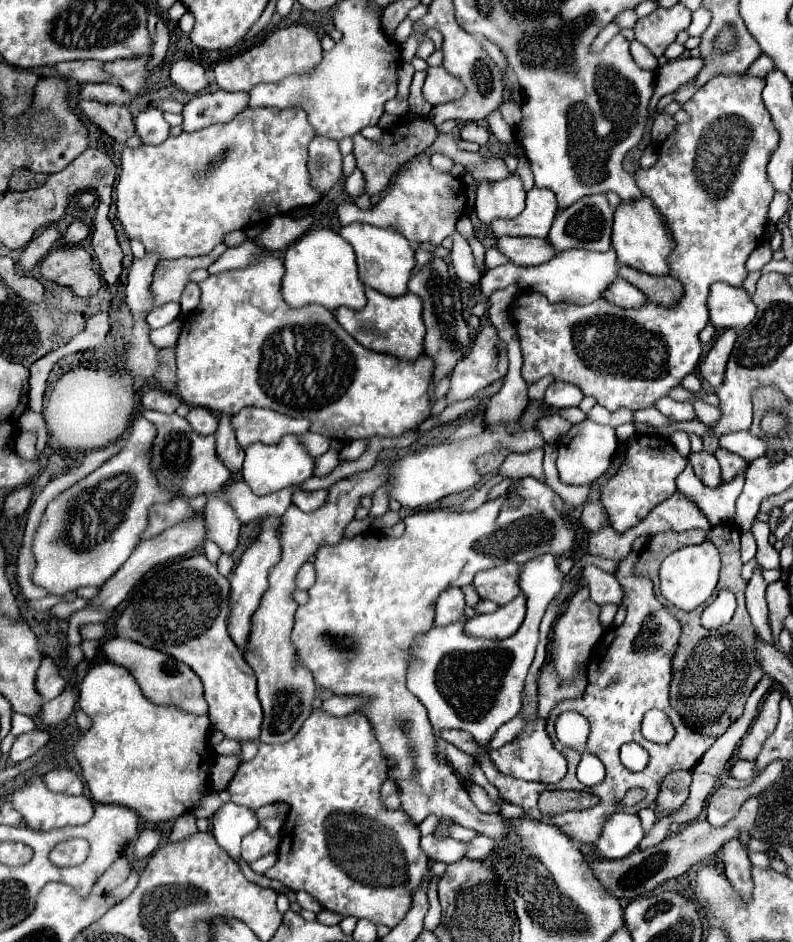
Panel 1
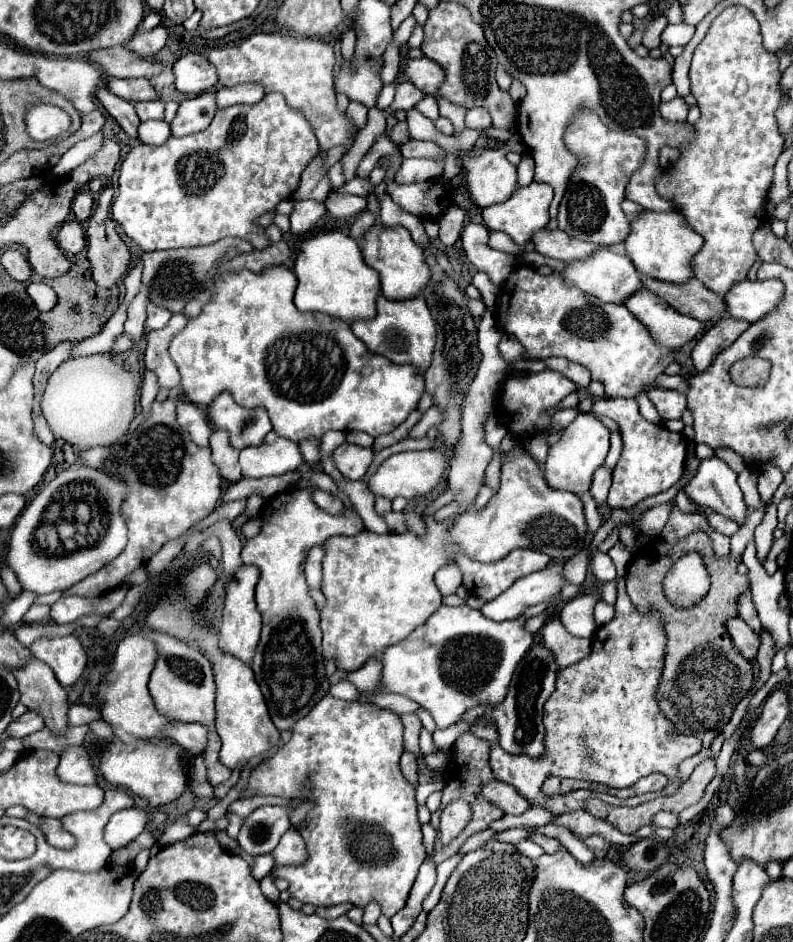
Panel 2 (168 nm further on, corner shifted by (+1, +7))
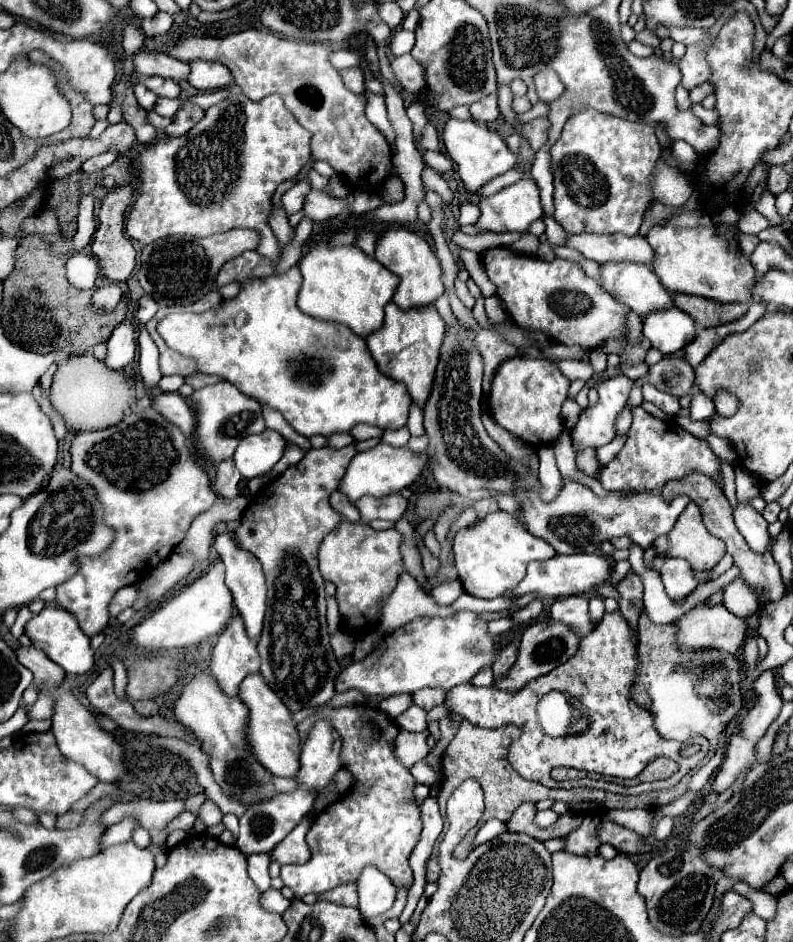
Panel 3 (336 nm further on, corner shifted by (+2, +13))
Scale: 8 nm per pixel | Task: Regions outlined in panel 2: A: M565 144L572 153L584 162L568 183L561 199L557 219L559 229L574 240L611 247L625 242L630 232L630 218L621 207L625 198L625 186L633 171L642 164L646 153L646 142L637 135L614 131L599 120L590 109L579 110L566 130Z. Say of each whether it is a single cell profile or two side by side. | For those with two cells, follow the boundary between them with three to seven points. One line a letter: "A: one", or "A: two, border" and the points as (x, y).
A: one

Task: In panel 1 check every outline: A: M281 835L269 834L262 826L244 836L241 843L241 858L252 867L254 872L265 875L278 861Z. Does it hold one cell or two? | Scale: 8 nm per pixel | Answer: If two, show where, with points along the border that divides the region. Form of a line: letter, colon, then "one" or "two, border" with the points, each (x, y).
A: two, border (276, 852), (266, 853), (249, 863)

